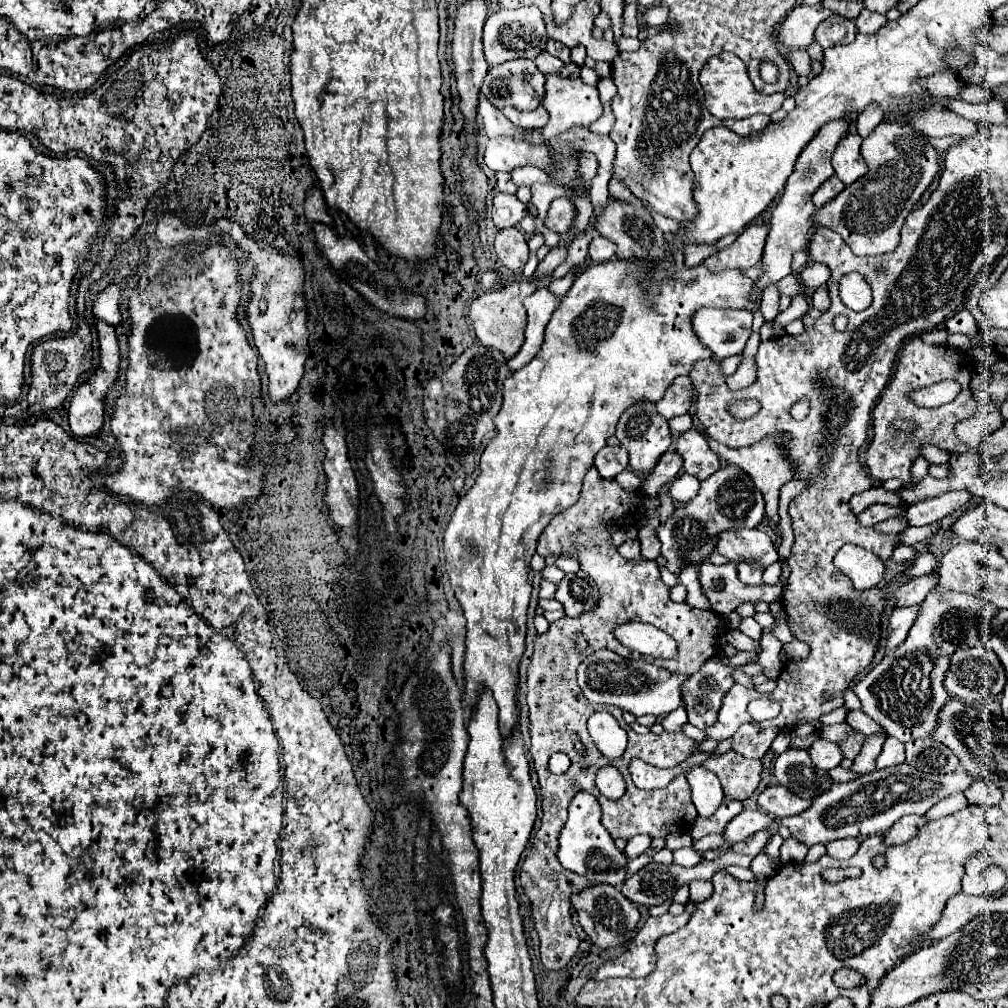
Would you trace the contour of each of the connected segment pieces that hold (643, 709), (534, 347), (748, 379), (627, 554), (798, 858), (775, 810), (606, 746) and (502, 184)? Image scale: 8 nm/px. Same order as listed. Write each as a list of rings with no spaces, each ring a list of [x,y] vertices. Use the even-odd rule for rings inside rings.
[[[596,650],[584,658],[578,666],[578,684],[584,696],[594,704],[612,704],[622,710],[632,712],[634,716],[662,716],[680,708],[682,702],[682,684],[688,680],[688,674],[672,674],[666,668],[658,668],[646,660],[622,658],[610,650]]]
[[[538,288],[532,296],[524,300],[524,306],[528,310],[528,326],[526,326],[526,342],[522,344],[520,352],[508,360],[510,372],[520,370],[526,366],[540,350],[544,340],[544,328],[550,322],[550,316],[558,308],[560,300],[548,292],[548,288]]]
[[[752,334],[750,340],[746,342],[744,352],[742,352],[740,366],[736,368],[736,372],[732,376],[726,378],[726,386],[730,390],[742,390],[742,388],[748,388],[748,386],[752,386],[756,382],[756,362],[754,362],[754,356],[758,352],[758,344],[760,344],[760,336]]]
[[[628,540],[628,542],[624,542],[620,548],[618,548],[618,554],[620,556],[624,556],[624,558],[634,558],[634,560],[638,560],[640,558],[640,542],[638,540]]]
[[[794,838],[784,840],[784,844],[780,846],[780,858],[782,858],[784,864],[788,864],[788,862],[790,862],[790,864],[802,862],[802,860],[806,858],[806,852],[808,852],[808,848],[806,848],[802,842],[794,840]]]
[[[770,786],[758,796],[758,804],[766,814],[774,818],[784,818],[808,810],[812,806],[812,800],[802,800],[784,786]]]
[[[594,712],[588,718],[588,730],[594,744],[605,757],[614,760],[622,756],[627,747],[627,733],[610,712]]]
[[[498,172],[496,174],[496,186],[498,186],[498,190],[500,192],[506,192],[506,194],[516,194],[516,184],[510,180],[510,174],[508,172]]]

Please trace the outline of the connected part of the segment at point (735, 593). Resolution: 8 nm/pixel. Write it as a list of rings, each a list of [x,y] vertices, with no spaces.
[[[786,559],[779,560],[782,574],[776,586],[746,586],[738,580],[736,564],[728,562],[724,566],[712,566],[710,562],[702,564],[698,570],[698,580],[702,584],[704,596],[710,600],[714,612],[726,616],[744,602],[776,602],[782,598],[782,586],[786,585],[789,568]]]

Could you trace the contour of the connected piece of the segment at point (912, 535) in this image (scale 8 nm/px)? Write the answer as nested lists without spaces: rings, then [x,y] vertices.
[[[930,524],[930,526],[924,526],[924,528],[914,528],[914,526],[908,526],[902,534],[900,534],[900,544],[918,544],[918,542],[924,542],[926,538],[934,536],[936,532],[940,532],[940,524]]]

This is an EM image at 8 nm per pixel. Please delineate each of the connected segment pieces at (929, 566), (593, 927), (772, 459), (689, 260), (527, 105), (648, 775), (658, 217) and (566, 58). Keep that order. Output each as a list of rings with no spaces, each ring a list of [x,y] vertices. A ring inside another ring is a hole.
[[[918,554],[918,556],[910,562],[908,576],[910,576],[910,578],[924,576],[924,574],[930,574],[934,568],[936,568],[936,558],[934,558],[934,554]]]
[[[608,884],[590,886],[586,892],[572,896],[572,906],[576,908],[576,912],[580,916],[580,920],[578,920],[580,926],[584,928],[588,938],[598,948],[602,948],[602,950],[616,948],[616,946],[628,948],[628,944],[634,940],[634,934],[638,930],[640,912],[638,912],[636,904],[630,904],[630,900],[626,900],[620,894],[620,890],[616,890],[614,886],[608,886]]]
[[[764,440],[762,444],[752,444],[752,446],[746,446],[746,448],[740,448],[740,450],[732,450],[720,442],[714,442],[710,444],[710,448],[726,462],[742,468],[754,482],[754,486],[762,492],[764,500],[766,500],[766,514],[772,516],[774,522],[778,522],[778,494],[780,494],[780,486],[786,484],[788,480],[794,478],[794,472],[790,472],[790,464],[786,464],[786,460],[782,460],[782,456],[778,456],[778,444],[774,444],[774,440]]]
[[[690,246],[690,248],[684,248],[684,256],[686,256],[686,266],[698,266],[700,262],[704,262],[704,258],[716,254],[718,248],[716,246]]]
[[[510,60],[488,70],[482,94],[498,110],[504,106],[534,110],[544,98],[544,74],[536,68],[534,60]]]
[[[724,740],[716,746],[714,752],[698,752],[698,754],[692,754],[688,762],[682,762],[678,764],[676,768],[666,768],[666,770],[660,770],[660,768],[654,768],[642,760],[632,760],[630,764],[630,774],[632,774],[632,780],[638,788],[646,788],[646,790],[652,790],[652,788],[664,788],[670,780],[674,780],[676,776],[688,772],[690,768],[694,766],[700,766],[704,760],[708,760],[710,756],[714,754],[724,754],[730,750],[730,740]]]
[[[648,208],[650,212],[652,212],[652,216],[654,216],[654,223],[664,234],[672,233],[672,234],[679,234],[680,226],[679,223],[675,222],[674,220],[667,218],[666,216],[662,216],[662,214],[658,214],[658,212],[654,212],[652,208]]]
[[[548,40],[546,50],[548,50],[552,56],[560,58],[564,64],[570,64],[570,62],[572,62],[572,60],[570,60],[570,48],[566,48],[564,44],[558,44],[556,40]]]

